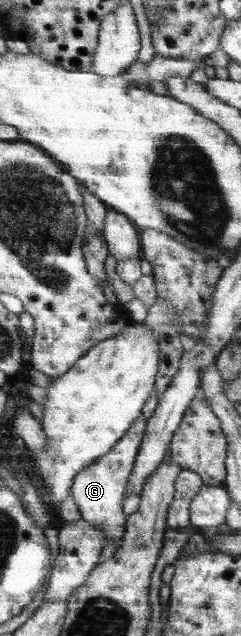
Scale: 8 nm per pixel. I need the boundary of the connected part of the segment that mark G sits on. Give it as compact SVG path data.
M144 416L134 423L131 430L126 433L124 438L114 446L112 452L100 457L96 462L88 465L86 469L80 470L73 478L72 488L70 493L74 503L80 514L80 518L94 523L100 527L108 536L109 542L120 540L119 546L123 542L125 535L126 524L128 516L124 514L124 499L128 492L128 484L130 482L131 474L135 469L135 462L138 453L140 452L140 445L144 440L144 435L148 426L148 421Z

